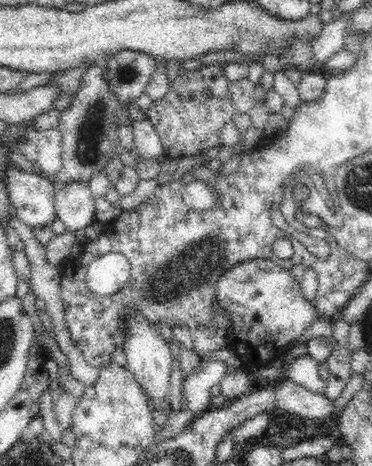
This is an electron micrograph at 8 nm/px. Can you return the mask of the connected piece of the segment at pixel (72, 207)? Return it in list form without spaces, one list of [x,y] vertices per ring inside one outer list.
[[[88,183],[56,185],[55,194],[56,218],[63,222],[67,231],[80,235],[96,220],[95,198]]]

